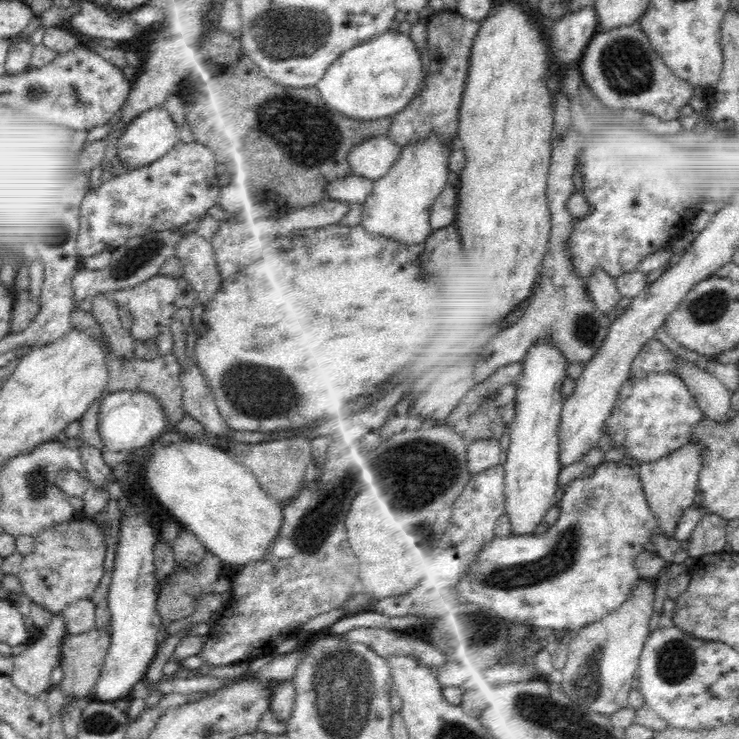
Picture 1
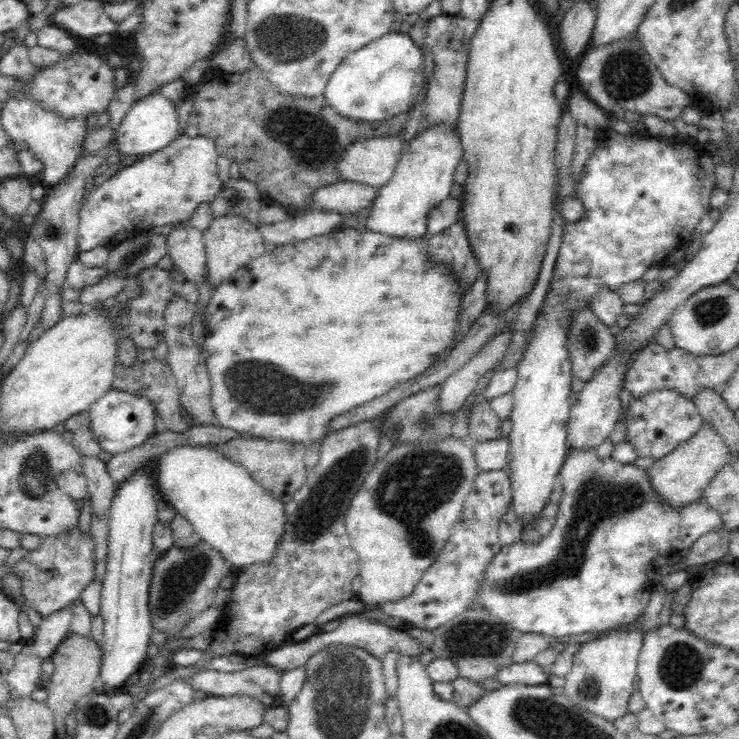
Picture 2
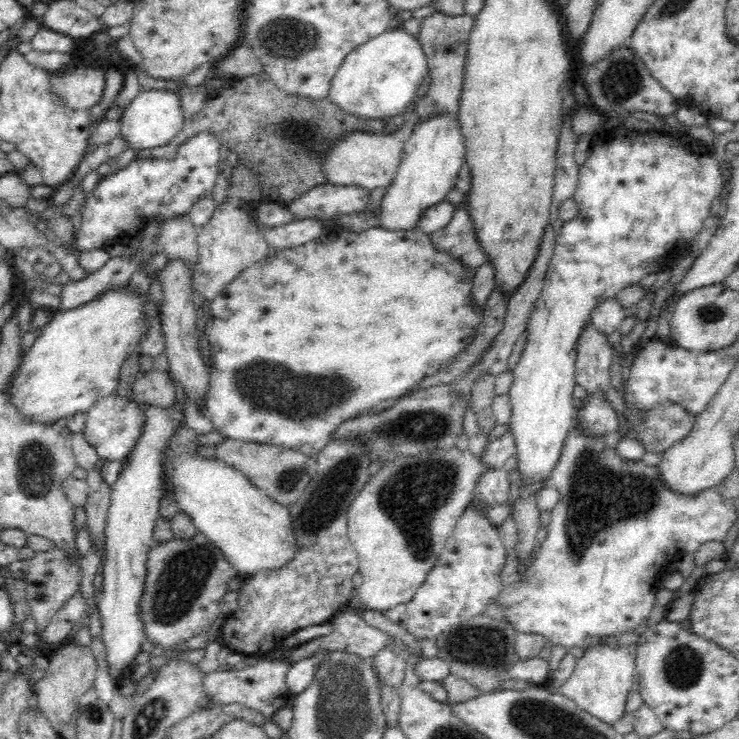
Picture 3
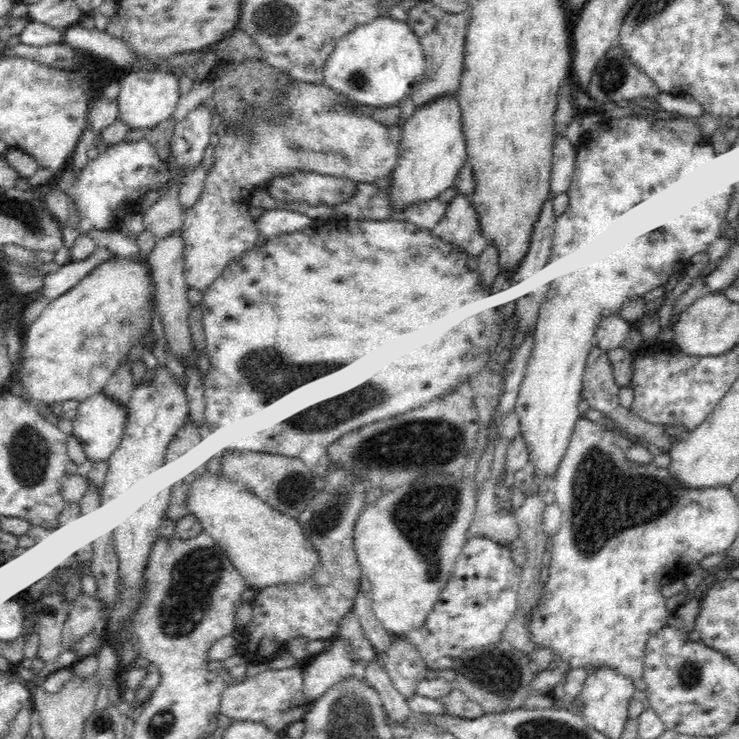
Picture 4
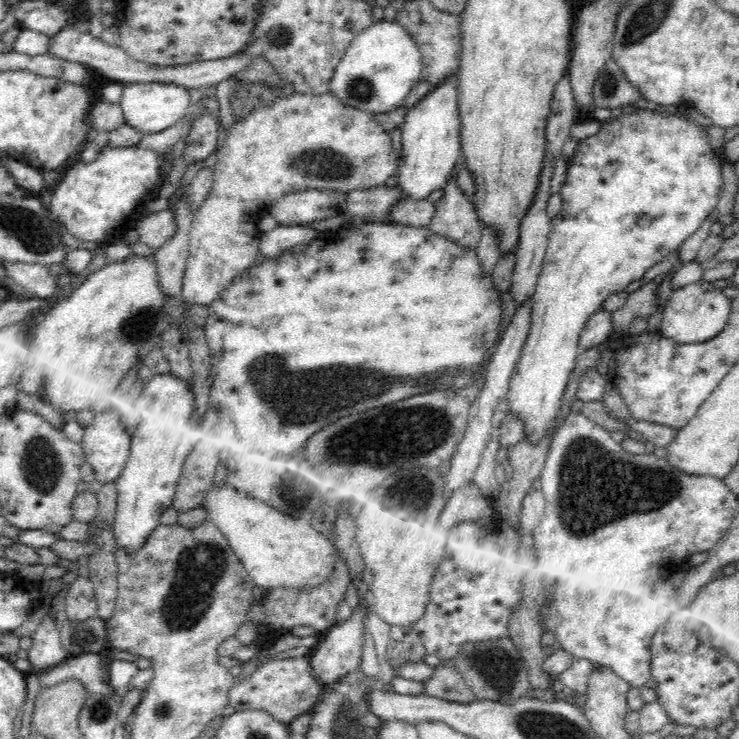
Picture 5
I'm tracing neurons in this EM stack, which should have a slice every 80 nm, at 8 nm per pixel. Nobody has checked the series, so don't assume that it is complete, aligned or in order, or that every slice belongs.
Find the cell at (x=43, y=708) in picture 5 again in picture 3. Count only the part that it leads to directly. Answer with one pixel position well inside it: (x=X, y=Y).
(x=72, y=672)

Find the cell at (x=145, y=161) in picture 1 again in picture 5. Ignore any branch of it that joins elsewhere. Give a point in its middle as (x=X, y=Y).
(x=150, y=108)

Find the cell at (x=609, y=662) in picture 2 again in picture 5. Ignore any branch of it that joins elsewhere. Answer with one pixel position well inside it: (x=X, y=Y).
(x=606, y=706)

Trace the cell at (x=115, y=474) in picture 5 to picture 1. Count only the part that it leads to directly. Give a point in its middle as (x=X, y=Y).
(x=127, y=421)

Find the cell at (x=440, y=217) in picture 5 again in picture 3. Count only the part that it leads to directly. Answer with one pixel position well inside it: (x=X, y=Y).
(x=458, y=238)

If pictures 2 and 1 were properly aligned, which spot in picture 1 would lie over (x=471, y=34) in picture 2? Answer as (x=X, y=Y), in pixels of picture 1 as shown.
(x=469, y=29)

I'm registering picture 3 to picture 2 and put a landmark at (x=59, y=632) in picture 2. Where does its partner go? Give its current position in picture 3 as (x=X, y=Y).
(x=59, y=632)

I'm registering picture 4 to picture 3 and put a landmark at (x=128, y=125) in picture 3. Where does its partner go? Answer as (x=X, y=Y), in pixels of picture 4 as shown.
(x=120, y=113)

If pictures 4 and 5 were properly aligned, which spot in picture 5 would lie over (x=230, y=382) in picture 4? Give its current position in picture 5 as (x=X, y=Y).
(x=229, y=388)

